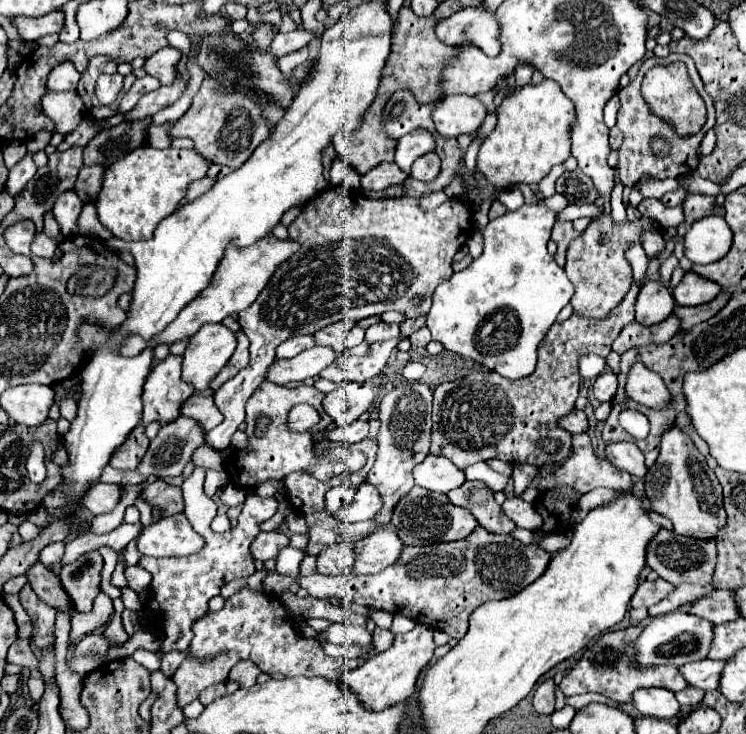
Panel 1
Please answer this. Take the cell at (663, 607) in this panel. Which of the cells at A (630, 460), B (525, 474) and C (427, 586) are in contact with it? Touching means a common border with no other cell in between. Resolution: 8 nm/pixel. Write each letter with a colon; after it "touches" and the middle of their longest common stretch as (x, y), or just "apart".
A: apart
B: apart
C: apart

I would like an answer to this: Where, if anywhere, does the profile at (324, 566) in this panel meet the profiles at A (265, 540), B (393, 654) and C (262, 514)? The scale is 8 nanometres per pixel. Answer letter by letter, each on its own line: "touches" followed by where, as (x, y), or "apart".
A: apart
B: apart
C: apart

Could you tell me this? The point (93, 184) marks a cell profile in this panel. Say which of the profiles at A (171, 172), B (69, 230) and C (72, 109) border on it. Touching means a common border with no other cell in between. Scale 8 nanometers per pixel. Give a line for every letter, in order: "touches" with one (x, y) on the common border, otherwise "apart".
A: touches (101, 185)
B: touches (79, 196)
C: apart

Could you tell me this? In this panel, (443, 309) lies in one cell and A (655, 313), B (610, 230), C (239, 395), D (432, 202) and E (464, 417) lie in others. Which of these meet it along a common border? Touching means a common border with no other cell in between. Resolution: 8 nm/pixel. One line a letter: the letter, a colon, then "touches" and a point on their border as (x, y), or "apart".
A: apart
B: touches (570, 282)
C: touches (435, 290)
D: apart
E: touches (535, 366)

